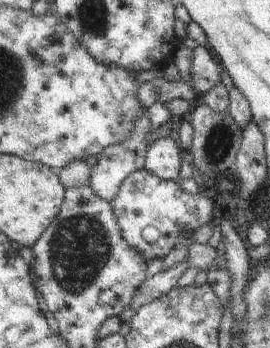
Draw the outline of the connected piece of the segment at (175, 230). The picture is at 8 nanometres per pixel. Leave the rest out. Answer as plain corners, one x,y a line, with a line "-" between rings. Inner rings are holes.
147,169
137,170
131,173
129,177
123,182
122,188
120,189
119,195
115,197
115,199
111,202
114,205
115,213
118,217
119,225
122,227
123,237
141,254
145,257
146,262
153,261
153,259
165,259
179,243
181,243
181,237
183,237
183,233
190,234
190,241
187,243
187,246
190,242
194,241
193,232
195,229
199,229
199,227
203,227
203,225
213,225
216,222
217,214
220,212
218,200
216,198
211,198
209,196
205,197
204,190
200,189
200,191
196,194
189,194
187,191
183,191
181,186
176,181
163,181
160,177
157,177
154,173
151,173

